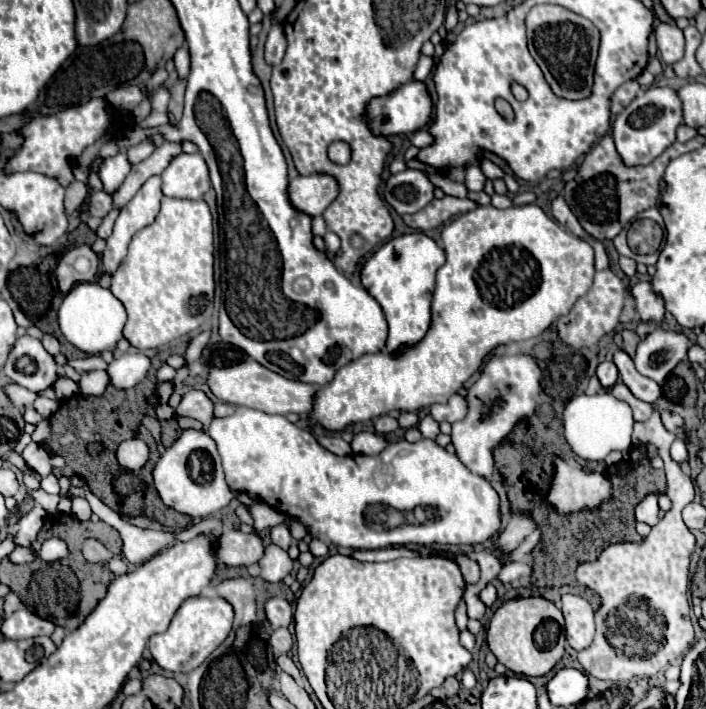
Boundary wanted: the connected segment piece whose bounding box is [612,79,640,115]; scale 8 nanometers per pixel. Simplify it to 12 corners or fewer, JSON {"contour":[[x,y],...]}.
{"contour":[[636,79],[622,83],[612,95],[612,115],[622,113],[638,95]]}

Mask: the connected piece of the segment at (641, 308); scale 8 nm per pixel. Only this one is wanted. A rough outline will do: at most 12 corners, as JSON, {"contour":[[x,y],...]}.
{"contour":[[636,283],[632,295],[642,321],[664,319],[664,299],[652,285]]}

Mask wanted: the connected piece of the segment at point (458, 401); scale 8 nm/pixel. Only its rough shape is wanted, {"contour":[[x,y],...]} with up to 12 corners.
{"contour":[[452,395],[446,405],[430,407],[438,423],[456,423],[468,413],[466,397]]}

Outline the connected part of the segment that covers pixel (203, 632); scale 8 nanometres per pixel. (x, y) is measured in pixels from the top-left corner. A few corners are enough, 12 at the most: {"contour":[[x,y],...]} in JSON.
{"contour":[[190,597],[150,639],[166,671],[196,669],[232,629],[218,597]]}

